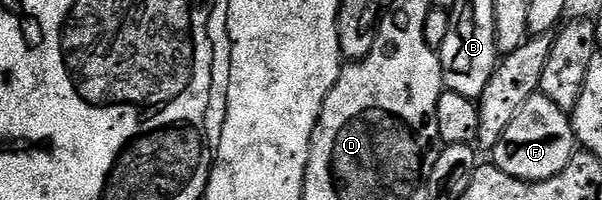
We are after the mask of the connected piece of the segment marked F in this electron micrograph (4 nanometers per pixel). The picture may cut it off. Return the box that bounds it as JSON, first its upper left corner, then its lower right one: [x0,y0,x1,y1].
[492,92,576,182]

